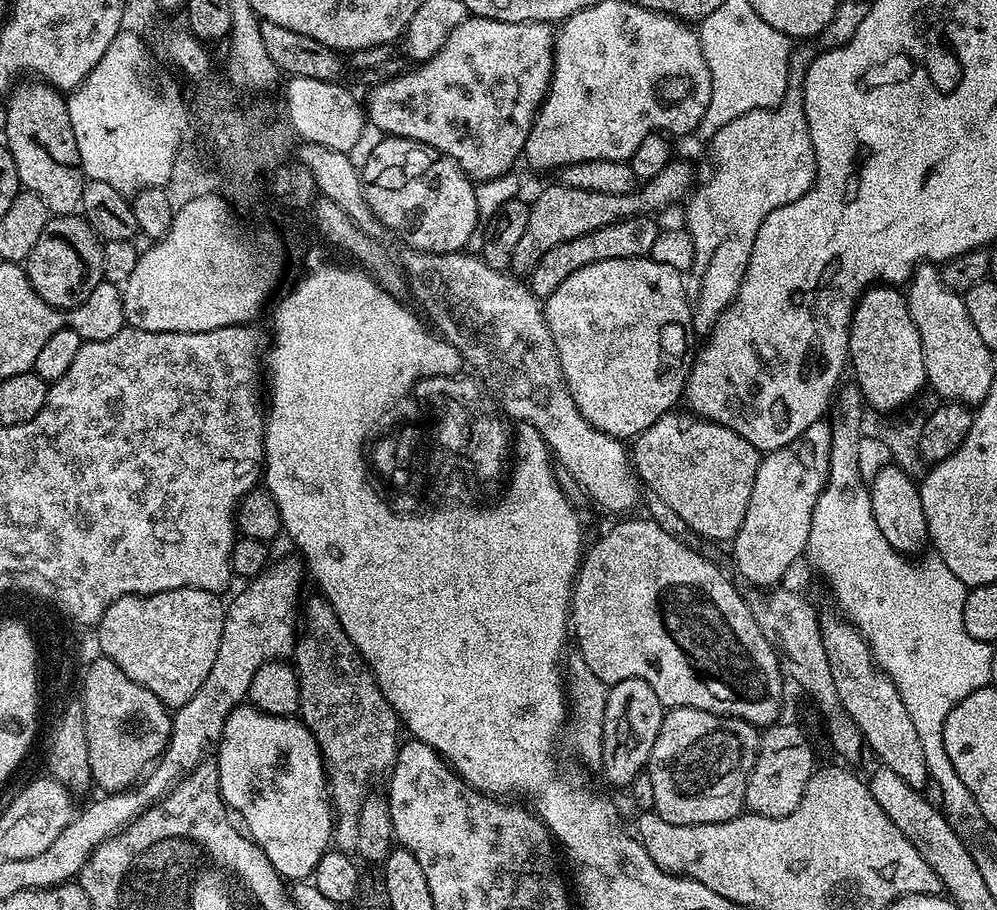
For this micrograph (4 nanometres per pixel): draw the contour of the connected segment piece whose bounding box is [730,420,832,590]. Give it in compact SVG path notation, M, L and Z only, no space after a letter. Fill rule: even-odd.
M819 420L814 426L806 426L794 442L761 459L758 474L754 474L754 490L750 490L746 518L742 518L742 526L730 544L732 560L736 563L735 575L760 588L756 590L779 585L788 567L805 555L814 506L828 481L831 441L832 424Z

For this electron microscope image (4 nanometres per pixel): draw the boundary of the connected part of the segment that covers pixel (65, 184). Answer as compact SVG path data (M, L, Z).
M17 83L11 89L8 113L4 116L3 139L10 154L14 154L21 185L38 194L52 216L73 215L82 202L86 177L80 169L78 142L74 142L74 126L70 126L68 101L51 84L23 83Z

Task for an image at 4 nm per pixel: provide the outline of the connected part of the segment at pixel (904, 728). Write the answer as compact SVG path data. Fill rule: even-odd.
M821 615L819 619L822 647L826 650L826 662L830 664L830 675L841 706L854 718L864 735L865 745L880 756L879 763L883 767L894 770L911 788L927 789L930 777L926 754L922 754L922 742L918 742L918 730L914 730L914 722L910 722L906 702L902 702L894 682L876 665L872 648L864 641L863 634L847 619L836 616Z

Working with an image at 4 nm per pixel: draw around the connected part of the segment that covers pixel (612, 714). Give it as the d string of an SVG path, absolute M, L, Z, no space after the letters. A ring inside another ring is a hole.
M626 678L609 687L606 716L602 722L602 766L599 771L610 783L631 785L632 779L647 769L665 711L658 694L638 678Z

